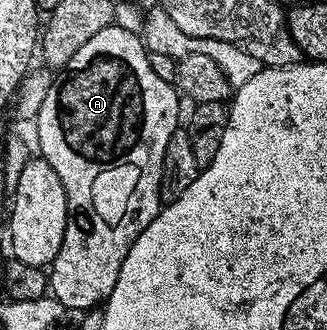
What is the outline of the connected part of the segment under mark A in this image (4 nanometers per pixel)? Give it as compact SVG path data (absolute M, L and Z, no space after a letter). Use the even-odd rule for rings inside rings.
M116 26L99 31L93 38L83 42L79 50L75 50L71 60L65 67L56 73L55 79L46 90L46 97L43 98L42 105L35 119L37 126L37 144L41 147L39 152L40 159L45 160L59 174L59 182L63 182L63 190L67 194L67 230L63 234L63 246L59 246L59 254L51 262L48 269L49 292L51 296L59 301L65 310L71 308L81 308L80 310L93 310L98 306L104 305L108 300L111 290L115 290L115 282L119 278L119 270L123 266L123 258L127 258L127 250L147 230L147 226L163 207L161 199L161 171L163 170L163 154L167 150L167 142L171 142L171 134L178 131L179 124L177 119L181 116L181 104L179 92L172 83L159 78L155 71L151 70L148 61L149 52L147 51L142 37L129 30L121 29Z

